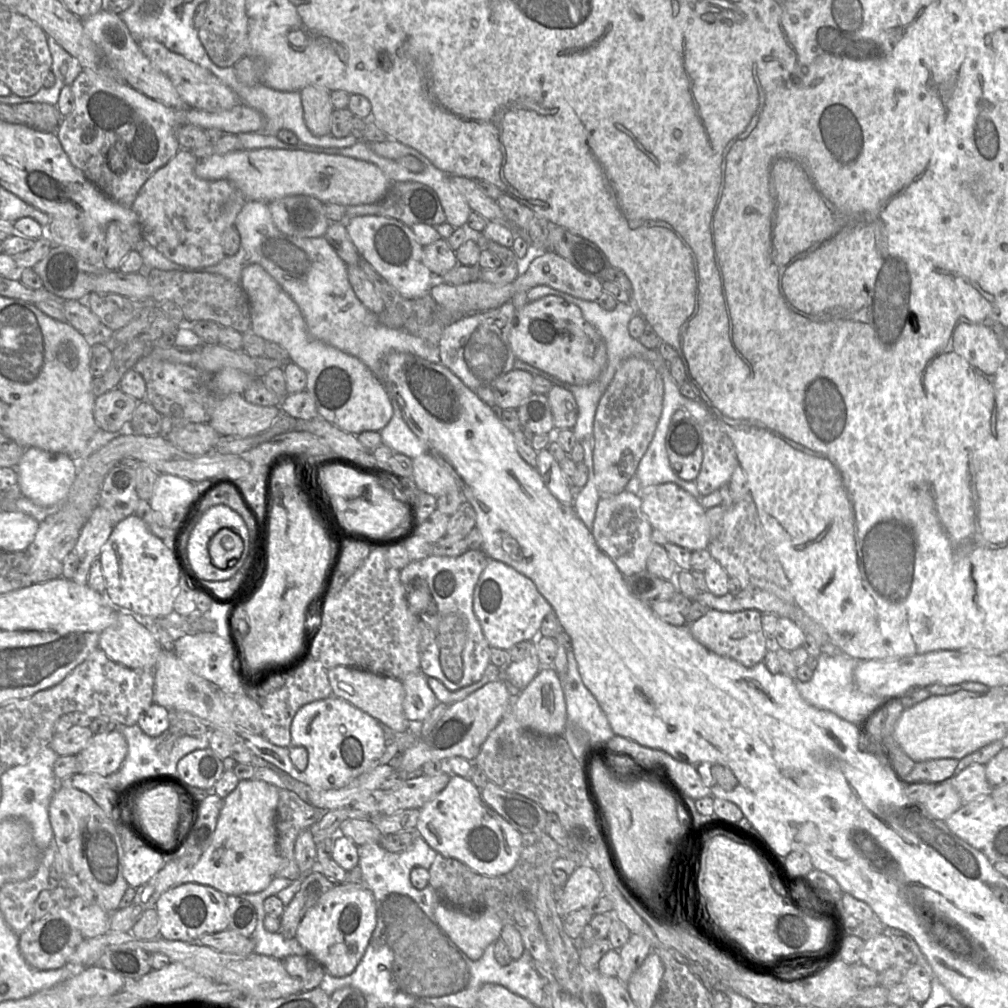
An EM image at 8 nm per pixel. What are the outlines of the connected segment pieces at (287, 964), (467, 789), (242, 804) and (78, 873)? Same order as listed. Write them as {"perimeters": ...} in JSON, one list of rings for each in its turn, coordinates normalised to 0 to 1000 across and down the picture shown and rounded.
{"perimeters":[[[[290,947],[279,952],[285,965],[297,972],[302,983],[314,980],[323,964],[319,957],[308,947]]],[[[448,769],[443,780],[416,803],[412,824],[434,847],[450,851],[471,865],[495,869],[509,862],[518,839],[518,827],[478,792],[465,772]]],[[[239,774],[221,793],[211,831],[197,854],[176,875],[214,881],[223,889],[238,889],[262,883],[278,861],[274,839],[274,804],[277,782],[259,774]]],[[[60,777],[49,799],[49,813],[54,826],[53,839],[61,854],[61,873],[72,881],[77,889],[99,899],[107,906],[118,902],[119,894],[128,878],[122,869],[123,844],[116,816],[89,789],[75,782],[61,780]]]]}

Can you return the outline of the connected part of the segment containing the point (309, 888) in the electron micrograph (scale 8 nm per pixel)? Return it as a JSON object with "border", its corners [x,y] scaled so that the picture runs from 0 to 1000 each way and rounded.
{"border":[[[311,864],[304,869],[290,893],[283,900],[278,912],[277,926],[284,932],[293,930],[295,920],[302,908],[323,885],[333,877],[316,864]]]}

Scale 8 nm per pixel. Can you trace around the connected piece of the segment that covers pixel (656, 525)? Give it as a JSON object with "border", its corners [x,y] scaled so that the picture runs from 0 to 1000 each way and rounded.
{"border":[[[657,479],[636,487],[637,507],[642,512],[654,535],[683,546],[701,545],[704,525],[700,505],[685,489],[669,479]]]}

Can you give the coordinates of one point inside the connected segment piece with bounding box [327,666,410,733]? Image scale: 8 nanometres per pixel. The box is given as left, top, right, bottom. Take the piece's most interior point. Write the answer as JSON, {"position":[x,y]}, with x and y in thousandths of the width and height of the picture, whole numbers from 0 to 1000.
{"position":[378,691]}

